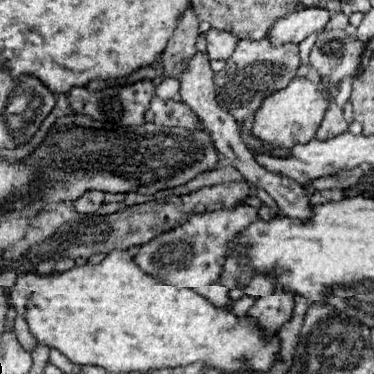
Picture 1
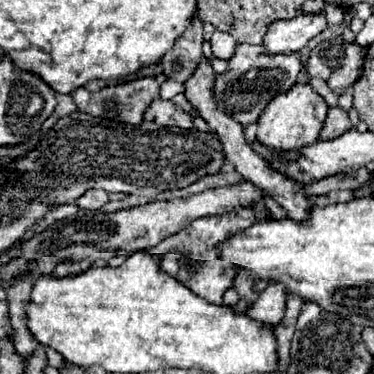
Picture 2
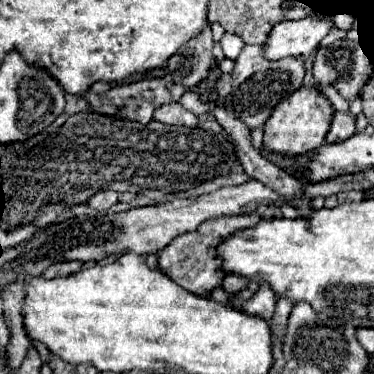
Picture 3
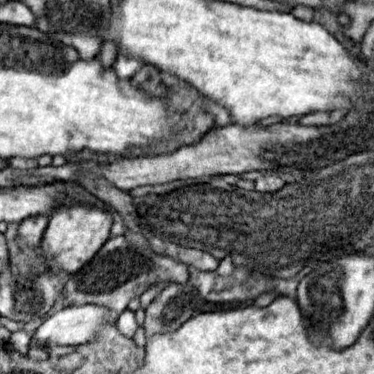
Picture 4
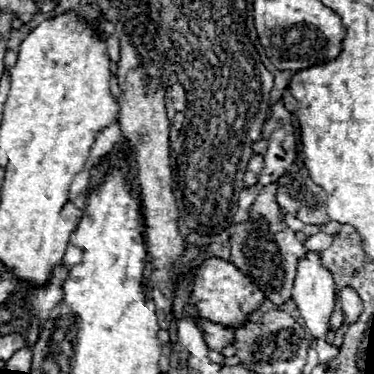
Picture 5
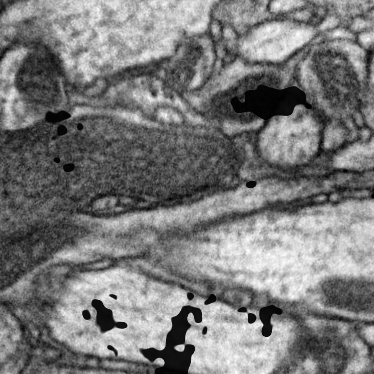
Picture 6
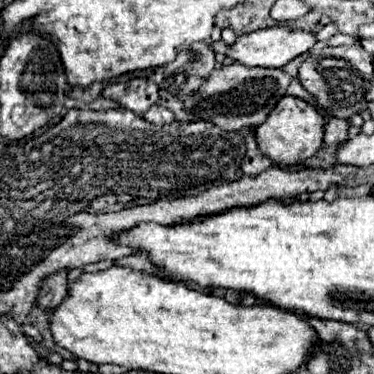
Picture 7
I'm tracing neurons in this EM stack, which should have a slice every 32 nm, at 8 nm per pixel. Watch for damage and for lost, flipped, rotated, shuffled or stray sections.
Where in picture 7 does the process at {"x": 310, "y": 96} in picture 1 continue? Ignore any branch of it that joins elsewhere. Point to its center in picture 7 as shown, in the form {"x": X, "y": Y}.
{"x": 293, "y": 134}

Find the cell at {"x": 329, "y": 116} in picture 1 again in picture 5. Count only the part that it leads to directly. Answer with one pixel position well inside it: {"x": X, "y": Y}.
{"x": 216, "y": 337}

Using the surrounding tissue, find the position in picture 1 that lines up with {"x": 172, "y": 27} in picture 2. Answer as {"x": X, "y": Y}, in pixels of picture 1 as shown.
{"x": 166, "y": 28}

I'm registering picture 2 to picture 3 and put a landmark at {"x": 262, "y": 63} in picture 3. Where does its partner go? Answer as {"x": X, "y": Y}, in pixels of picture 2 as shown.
{"x": 254, "y": 62}

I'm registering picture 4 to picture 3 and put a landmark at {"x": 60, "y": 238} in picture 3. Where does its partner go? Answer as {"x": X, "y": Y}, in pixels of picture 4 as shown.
{"x": 319, "y": 151}

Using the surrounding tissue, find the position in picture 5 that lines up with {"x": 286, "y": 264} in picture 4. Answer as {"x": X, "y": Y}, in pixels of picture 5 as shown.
{"x": 257, "y": 82}

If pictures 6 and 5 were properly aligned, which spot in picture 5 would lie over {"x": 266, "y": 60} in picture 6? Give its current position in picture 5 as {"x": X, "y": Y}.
{"x": 295, "y": 277}

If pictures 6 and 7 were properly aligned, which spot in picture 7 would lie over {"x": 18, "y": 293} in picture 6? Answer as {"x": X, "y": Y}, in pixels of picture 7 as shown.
{"x": 19, "y": 297}

